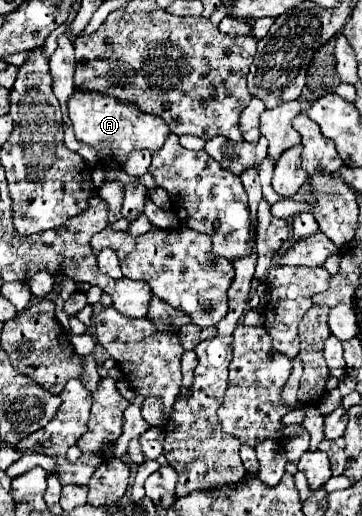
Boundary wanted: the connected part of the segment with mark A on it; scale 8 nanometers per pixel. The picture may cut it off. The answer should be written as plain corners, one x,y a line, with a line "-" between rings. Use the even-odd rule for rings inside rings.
76,91
76,95
72,95
68,103
68,115
72,119
76,139
96,149
100,159
98,165
106,171
122,169
128,155
134,151
140,149
156,151
166,141
166,135
170,135
168,125
156,115
142,113
138,111
138,107
118,103
118,99
108,95
86,95

